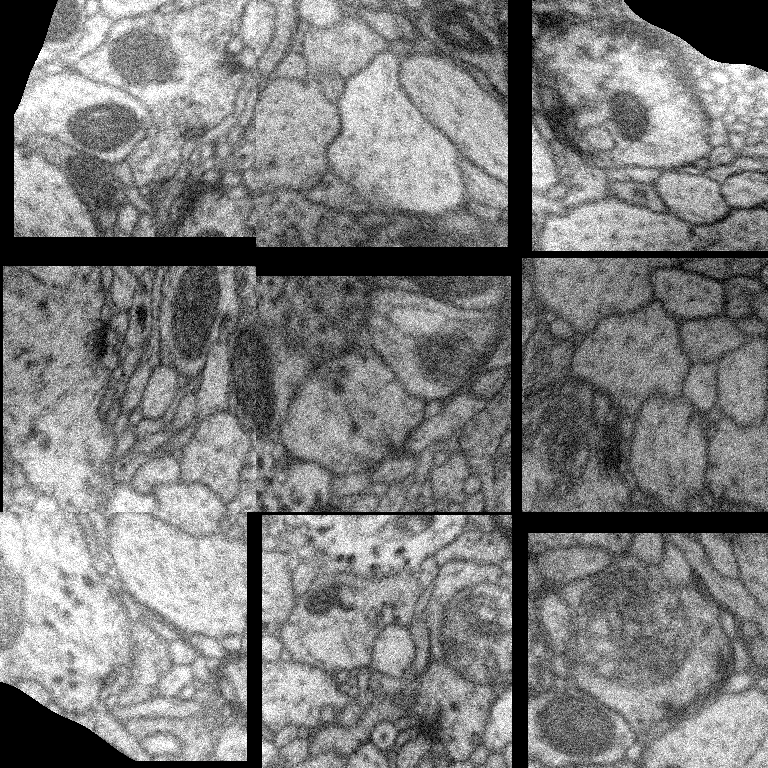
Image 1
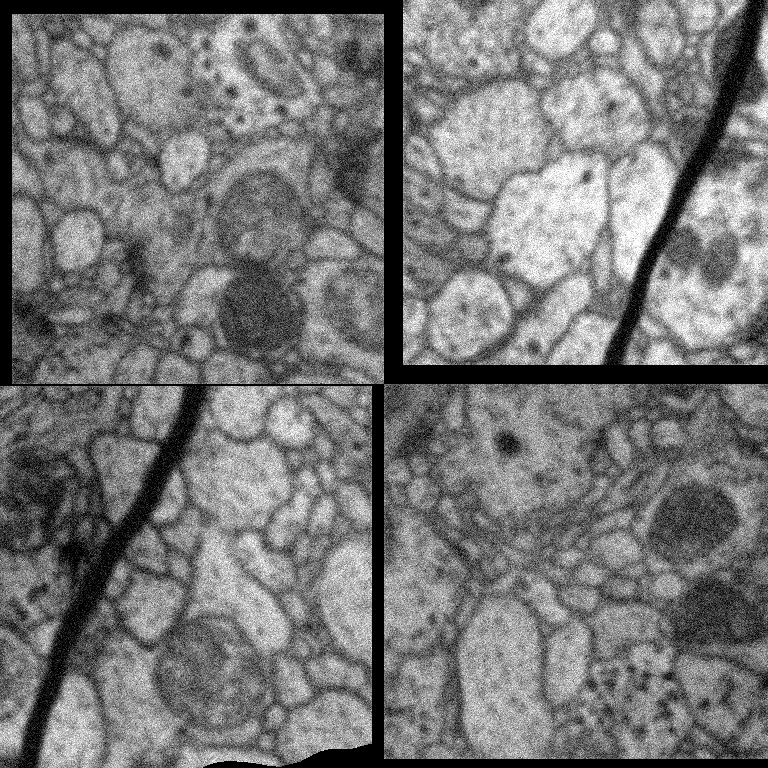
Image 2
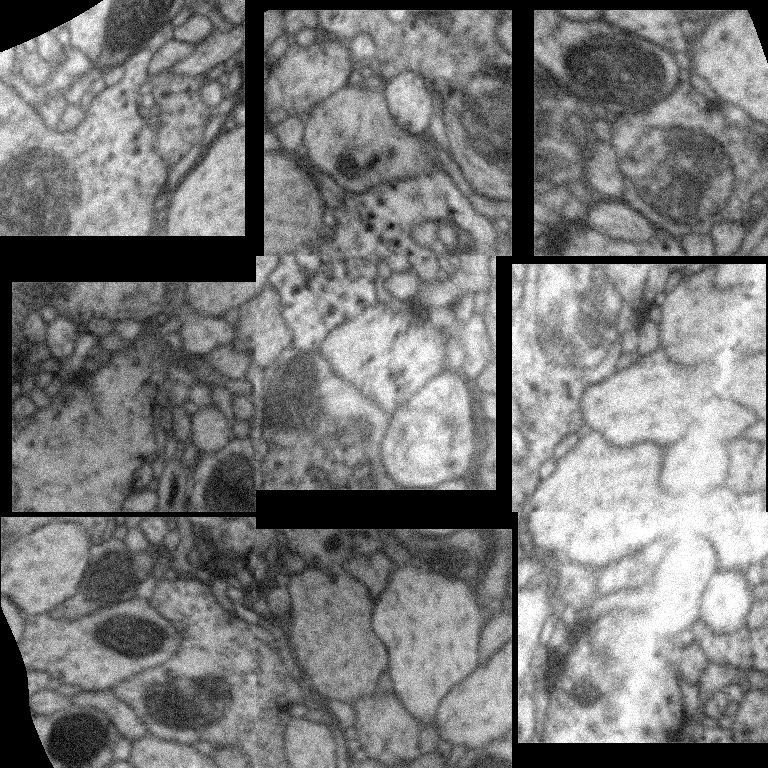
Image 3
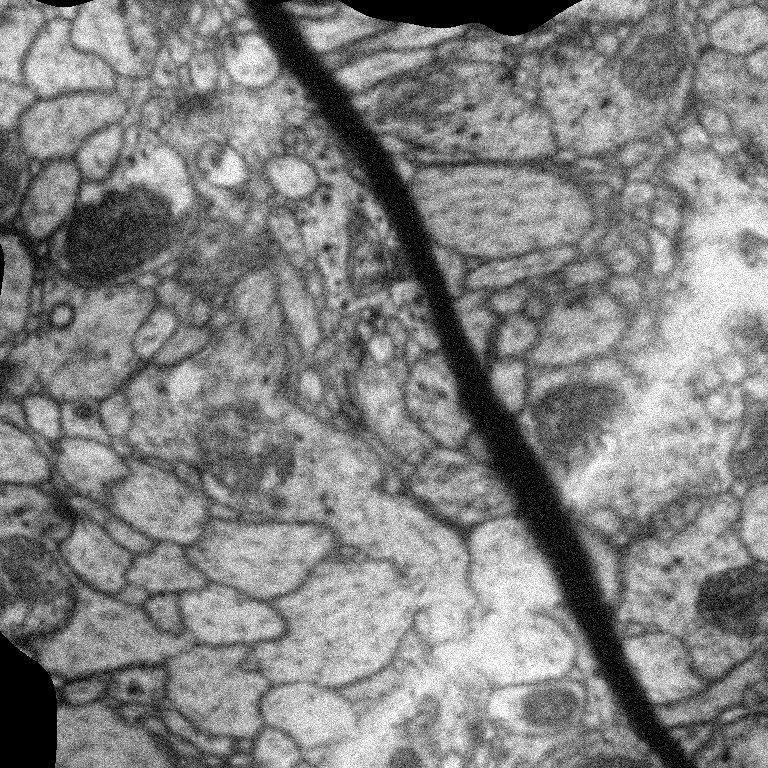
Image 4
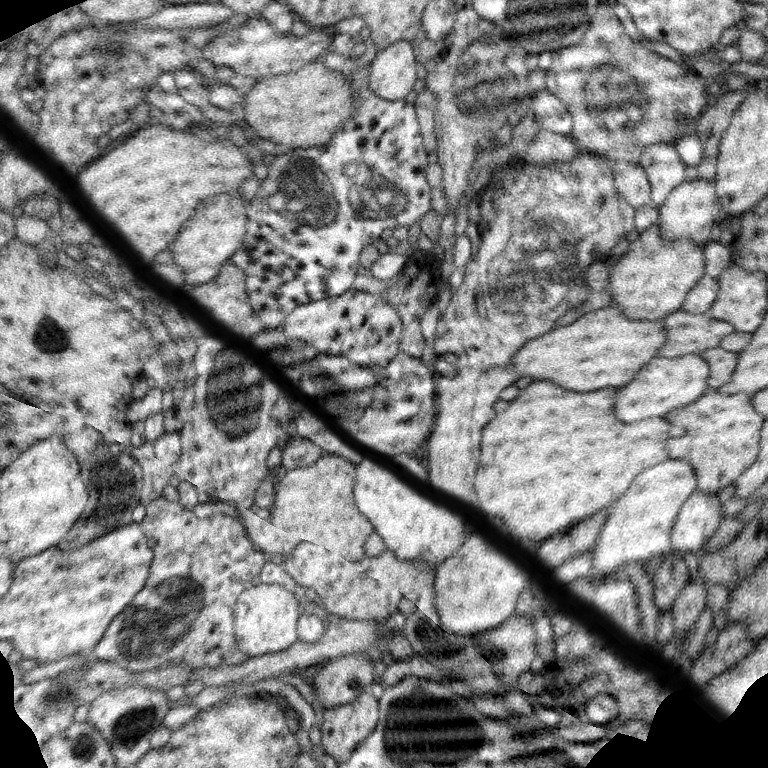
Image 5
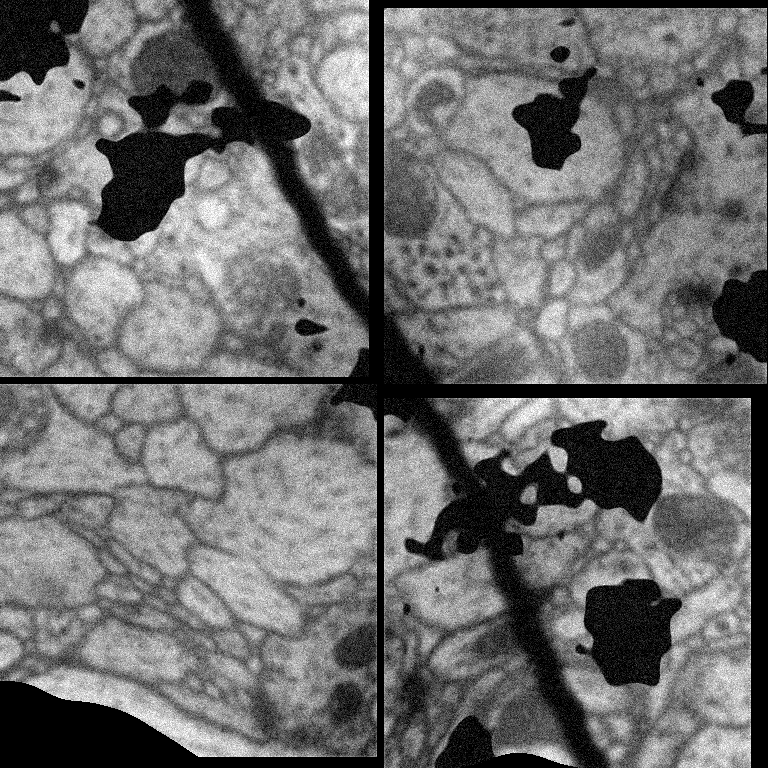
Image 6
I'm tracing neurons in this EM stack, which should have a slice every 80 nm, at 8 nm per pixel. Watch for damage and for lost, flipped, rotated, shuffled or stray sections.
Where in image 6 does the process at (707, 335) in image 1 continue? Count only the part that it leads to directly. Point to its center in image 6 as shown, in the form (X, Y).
(152, 400)

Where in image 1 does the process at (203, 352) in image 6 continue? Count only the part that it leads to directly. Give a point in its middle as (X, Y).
(668, 457)

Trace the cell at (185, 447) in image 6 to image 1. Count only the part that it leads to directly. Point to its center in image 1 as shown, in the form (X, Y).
(690, 294)

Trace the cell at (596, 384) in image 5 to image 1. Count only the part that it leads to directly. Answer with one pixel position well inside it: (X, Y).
(637, 352)

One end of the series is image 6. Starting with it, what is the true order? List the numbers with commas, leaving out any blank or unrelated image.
6, 4, 5, 2, 3, 1

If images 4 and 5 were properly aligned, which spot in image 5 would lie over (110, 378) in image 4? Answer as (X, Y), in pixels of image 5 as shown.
(607, 139)

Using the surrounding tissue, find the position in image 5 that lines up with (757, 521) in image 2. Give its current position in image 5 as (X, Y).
(270, 442)

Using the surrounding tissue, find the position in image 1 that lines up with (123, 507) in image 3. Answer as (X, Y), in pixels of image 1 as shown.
(98, 318)

